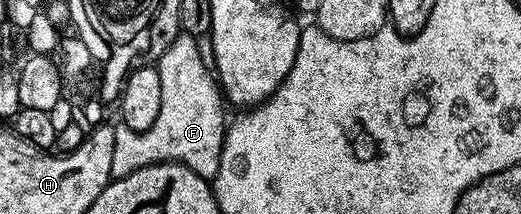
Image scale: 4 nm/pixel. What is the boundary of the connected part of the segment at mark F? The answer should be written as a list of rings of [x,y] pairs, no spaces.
[[[178,33],[155,67],[163,87],[159,116],[142,133],[124,127],[114,128],[115,151],[111,151],[110,178],[125,177],[148,165],[158,165],[161,161],[176,161],[206,179],[216,177],[225,142],[227,105],[214,70],[209,69],[199,55],[197,38],[189,33]]]

